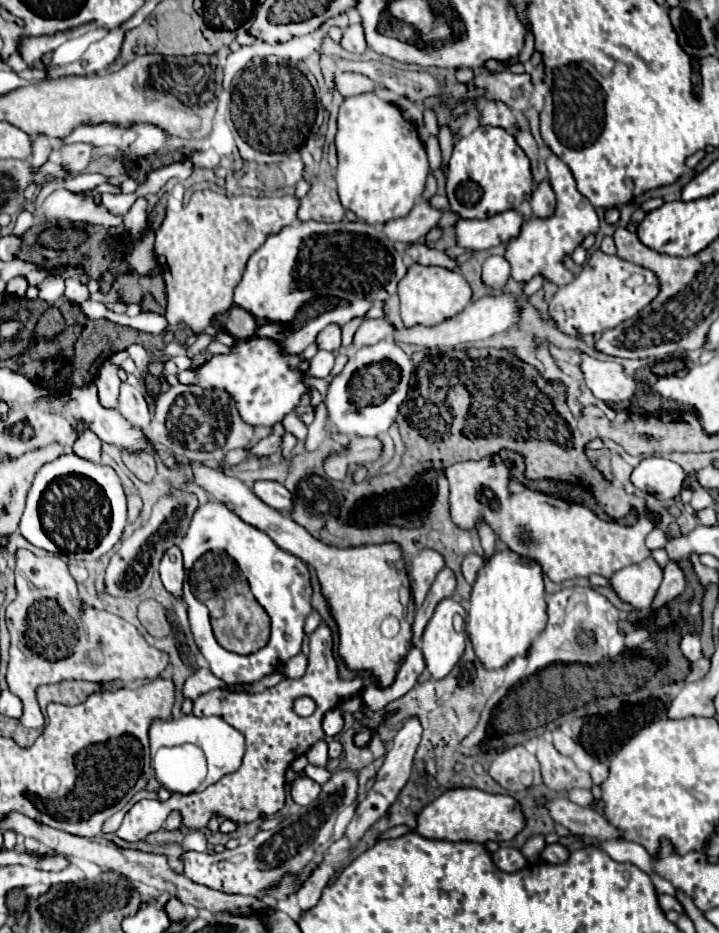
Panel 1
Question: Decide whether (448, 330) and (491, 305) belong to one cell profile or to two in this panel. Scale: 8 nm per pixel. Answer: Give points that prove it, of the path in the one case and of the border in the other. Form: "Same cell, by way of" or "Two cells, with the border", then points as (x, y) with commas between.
Same cell, by way of (470, 321)

